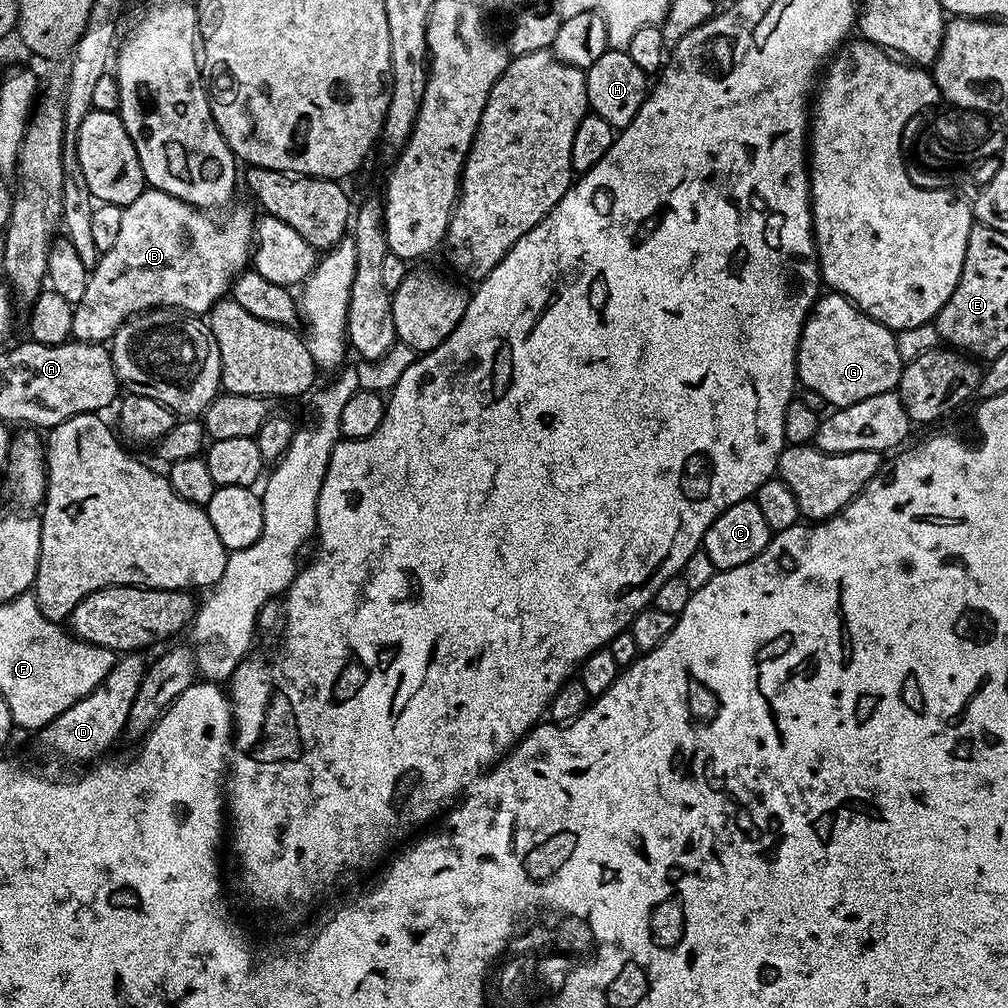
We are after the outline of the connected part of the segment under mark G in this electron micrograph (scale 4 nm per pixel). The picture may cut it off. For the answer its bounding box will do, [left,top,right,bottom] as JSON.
[796,290,904,409]

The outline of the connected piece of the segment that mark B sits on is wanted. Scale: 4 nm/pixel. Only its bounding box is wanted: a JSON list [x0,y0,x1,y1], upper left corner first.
[72,188,254,344]

